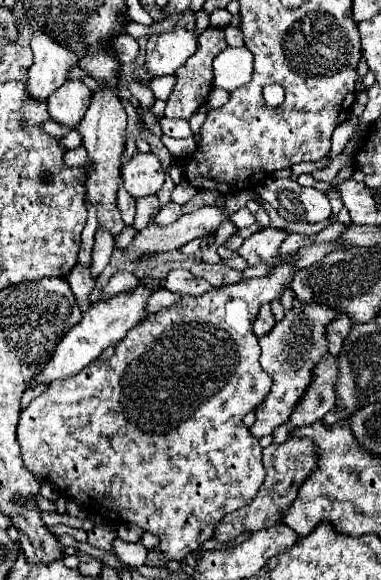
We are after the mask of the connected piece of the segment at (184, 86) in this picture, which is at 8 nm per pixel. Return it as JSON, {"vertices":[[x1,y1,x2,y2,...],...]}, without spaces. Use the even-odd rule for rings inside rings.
{"vertices":[[212,27,212,29,206,29,200,37,200,47,196,49,196,53,182,65,174,71,174,77,176,77,176,85,170,93,170,97,166,99,166,117,168,119,190,119,190,115,206,103,210,91,212,91,212,79,214,79,214,73,212,73,212,61,214,57,218,55,218,51,224,51,226,49,226,41,224,41,224,31,218,29,218,27]]}

